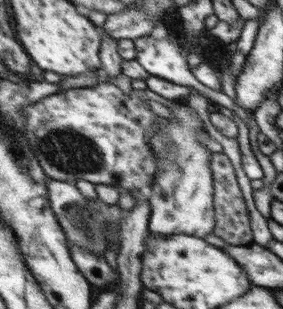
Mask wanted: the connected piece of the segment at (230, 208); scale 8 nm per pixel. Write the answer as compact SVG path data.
M224 152L212 153L210 167L212 168L214 182L215 226L212 232L215 236L219 236L219 238L222 238L229 245L251 245L254 242L254 236L251 230L250 216L232 162Z

